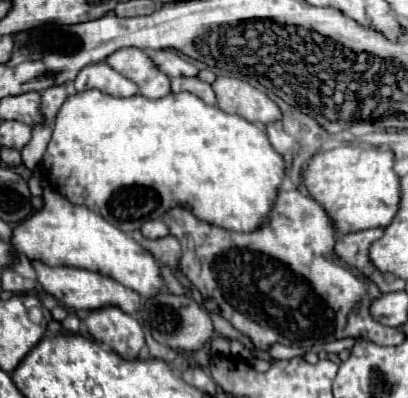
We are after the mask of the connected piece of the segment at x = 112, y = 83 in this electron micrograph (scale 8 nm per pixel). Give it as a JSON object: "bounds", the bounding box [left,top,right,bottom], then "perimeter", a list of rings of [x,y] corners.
{"bounds":[75,63,137,97],"perimeter":[[[97,63],[97,65],[85,65],[85,69],[81,69],[81,73],[75,77],[75,89],[83,91],[83,89],[99,89],[107,95],[113,97],[133,97],[137,95],[137,85],[123,77],[121,73],[117,73],[115,69],[111,69],[109,65]]]}

